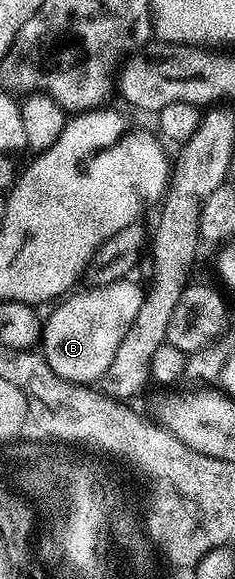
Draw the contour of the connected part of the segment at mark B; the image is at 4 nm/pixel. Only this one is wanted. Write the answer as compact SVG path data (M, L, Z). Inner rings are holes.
M126 278L116 284L92 287L91 292L78 291L54 307L58 308L49 320L47 316L41 329L39 348L55 375L68 384L82 386L100 381L107 366L111 366L111 358L115 358L115 350L119 350L119 342L123 342L123 334L137 323L143 288L131 281Z

